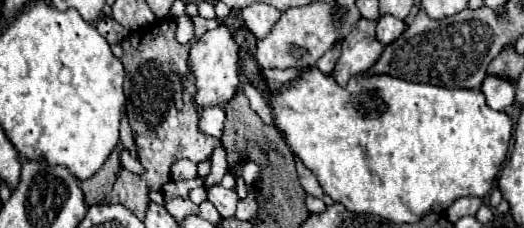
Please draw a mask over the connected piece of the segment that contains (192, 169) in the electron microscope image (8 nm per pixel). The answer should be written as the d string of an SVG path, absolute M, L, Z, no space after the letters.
M175 162L173 170L171 170L173 180L193 180L197 176L197 166L193 166L193 162Z

